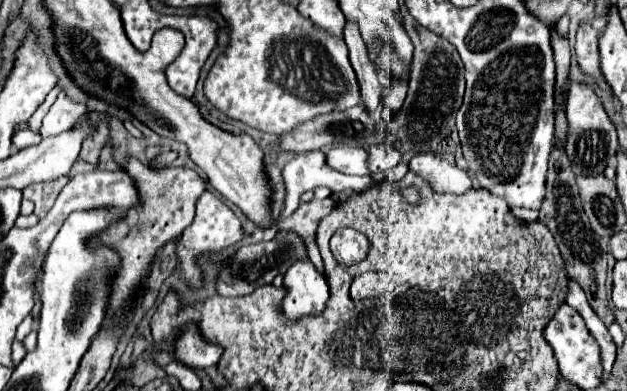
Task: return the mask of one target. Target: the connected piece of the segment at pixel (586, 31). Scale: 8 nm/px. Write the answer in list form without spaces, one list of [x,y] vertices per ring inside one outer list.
[[[581,24],[577,30],[577,62],[583,72],[591,74],[601,88],[607,88],[603,74],[599,70],[599,48],[597,48],[597,32],[591,24]]]

